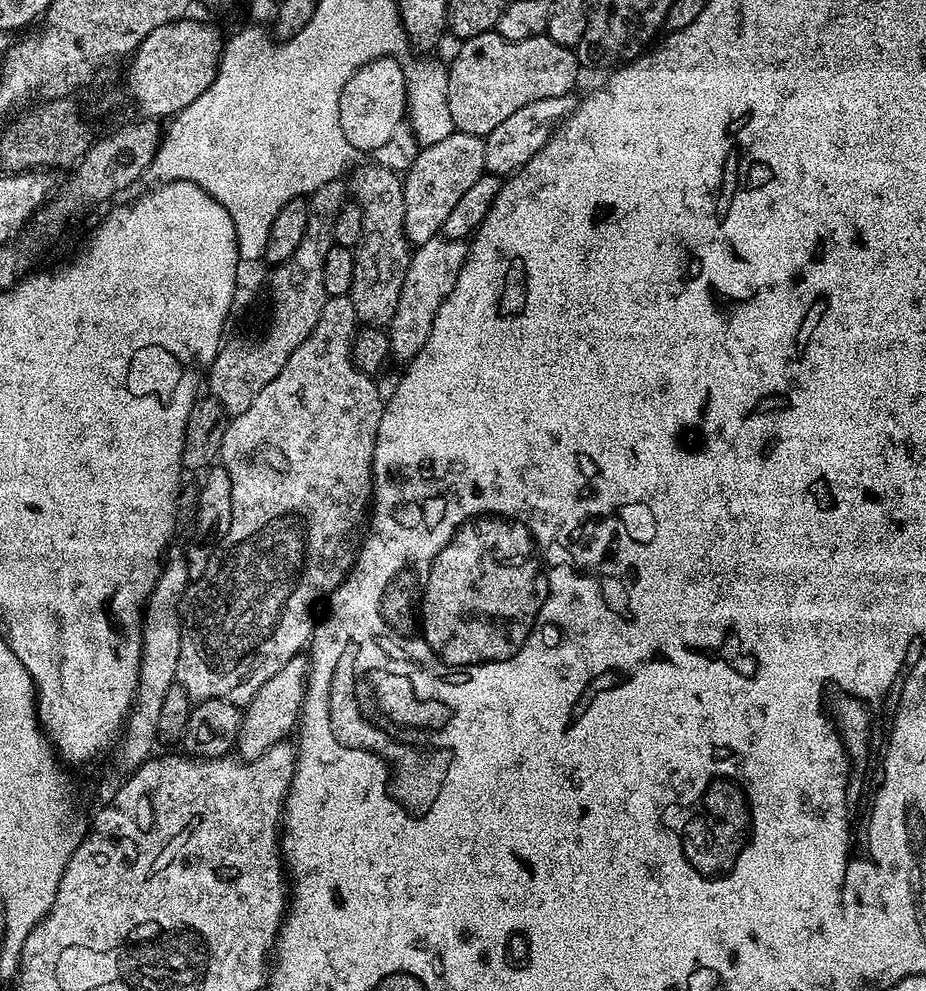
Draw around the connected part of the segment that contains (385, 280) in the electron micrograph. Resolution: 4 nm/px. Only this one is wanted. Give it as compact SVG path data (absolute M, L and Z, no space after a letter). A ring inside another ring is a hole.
M376 164L351 171L349 187L362 210L362 234L353 248L354 273L349 296L357 321L368 326L386 326L392 320L401 296L412 246L405 238L405 194L403 179Z

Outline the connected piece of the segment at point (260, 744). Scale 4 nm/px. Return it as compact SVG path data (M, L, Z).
M307 655L290 658L290 662L286 662L286 666L282 666L282 670L278 670L274 678L267 680L258 690L258 694L254 694L254 698L248 701L240 718L240 729L236 739L239 759L258 758L266 754L270 746L287 741L291 732L293 735L304 705L304 693L308 690L309 667L310 660Z

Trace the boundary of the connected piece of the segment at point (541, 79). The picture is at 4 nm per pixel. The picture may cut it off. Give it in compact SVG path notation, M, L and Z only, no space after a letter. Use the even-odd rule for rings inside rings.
M493 30L483 32L474 38L463 41L459 45L452 64L448 69L448 101L450 102L450 118L455 131L488 137L490 130L510 118L514 110L522 110L529 102L538 102L538 98L558 98L567 96L573 91L576 79L582 75L579 60L573 49L554 42L547 34L526 38L525 40L507 40Z

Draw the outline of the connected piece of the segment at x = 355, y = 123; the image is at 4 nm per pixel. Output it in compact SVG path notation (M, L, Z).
M383 56L372 60L353 74L346 82L340 95L340 121L344 140L357 153L372 152L384 148L392 140L392 135L406 120L408 83L404 77L404 66L399 59Z

